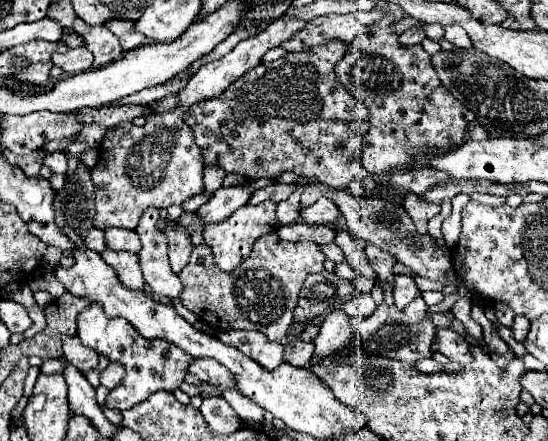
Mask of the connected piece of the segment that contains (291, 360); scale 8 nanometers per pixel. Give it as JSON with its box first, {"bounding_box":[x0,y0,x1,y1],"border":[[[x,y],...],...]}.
{"bounding_box":[284,338,314,368],"border":[[[294,338],[288,346],[286,346],[286,358],[284,362],[296,366],[296,368],[306,368],[310,358],[312,358],[312,352],[314,352],[314,344],[312,342],[302,342],[300,338]]]}

